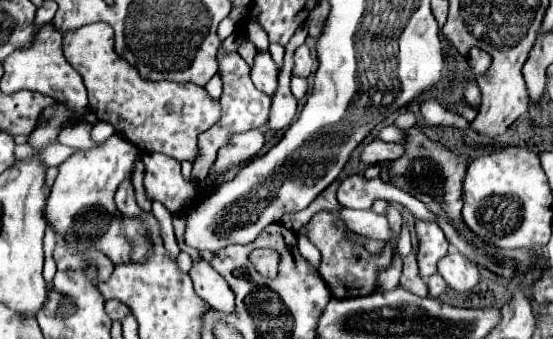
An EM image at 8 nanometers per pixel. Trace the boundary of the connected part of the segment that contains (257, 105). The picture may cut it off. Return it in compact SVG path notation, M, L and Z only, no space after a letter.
M218 49L218 73L222 77L224 83L224 93L222 93L222 117L216 125L212 125L208 131L200 133L198 137L198 157L192 163L192 181L202 181L208 177L210 173L210 165L214 165L218 149L222 145L230 143L230 137L238 131L248 131L254 127L260 127L260 117L266 119L268 111L270 111L270 97L266 97L266 93L260 93L254 83L250 81L250 69L244 63L244 59L238 53L226 53L226 49Z

